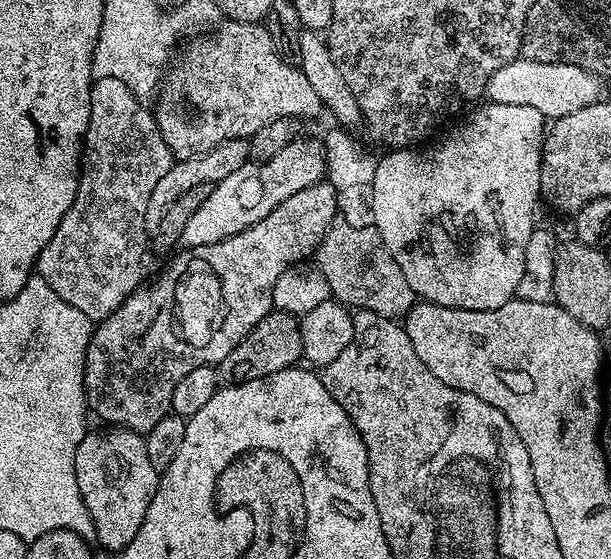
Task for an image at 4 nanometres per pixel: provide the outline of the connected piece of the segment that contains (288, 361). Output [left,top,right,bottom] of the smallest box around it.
[216,309,303,384]

